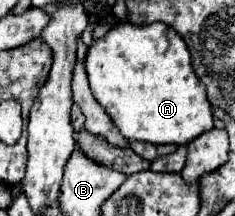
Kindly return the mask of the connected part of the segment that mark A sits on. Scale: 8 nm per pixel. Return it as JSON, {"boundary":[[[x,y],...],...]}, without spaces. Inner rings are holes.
{"boundary":[[[116,24],[104,38],[94,40],[86,54],[86,72],[94,98],[104,106],[114,126],[122,130],[126,140],[150,142],[150,144],[188,144],[196,136],[214,128],[212,106],[206,98],[202,82],[196,78],[190,52],[182,36],[168,24]]]}

